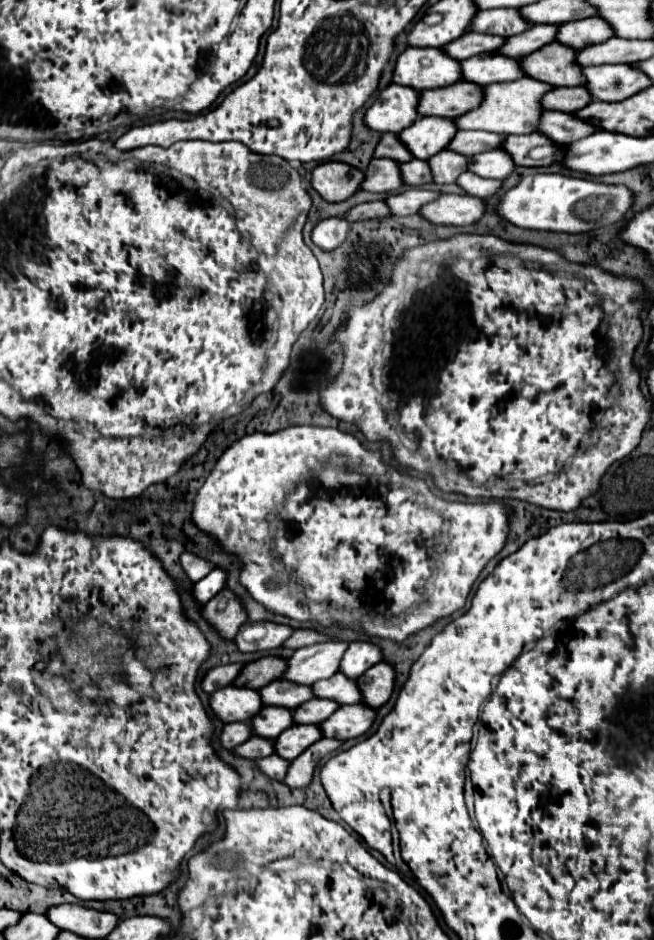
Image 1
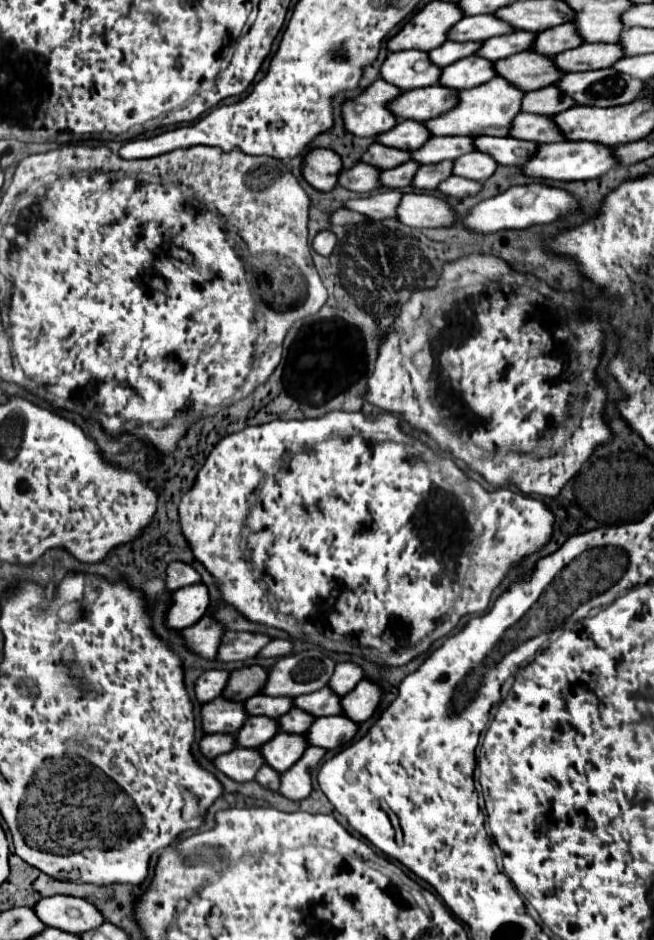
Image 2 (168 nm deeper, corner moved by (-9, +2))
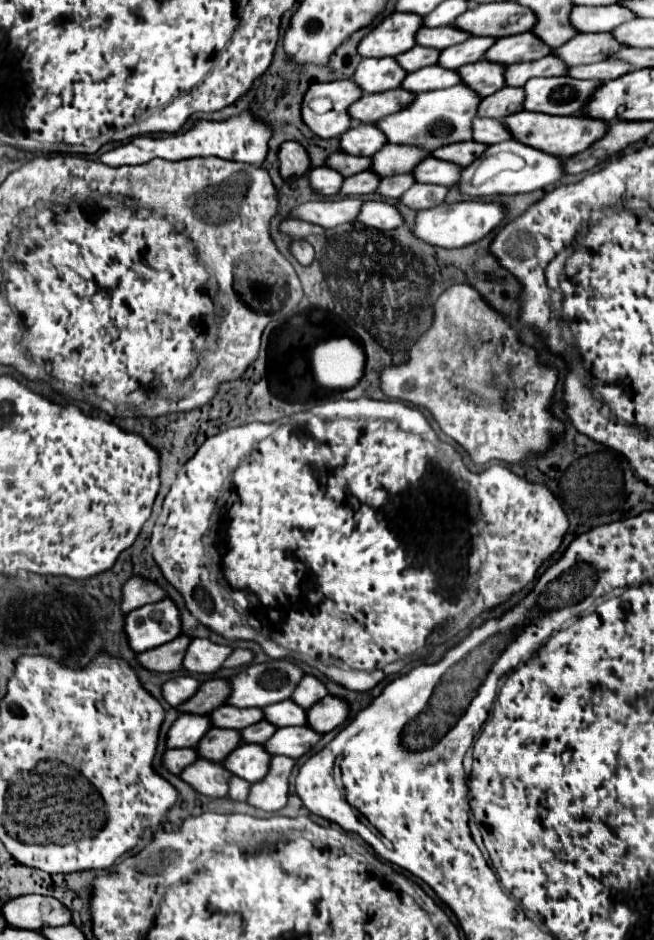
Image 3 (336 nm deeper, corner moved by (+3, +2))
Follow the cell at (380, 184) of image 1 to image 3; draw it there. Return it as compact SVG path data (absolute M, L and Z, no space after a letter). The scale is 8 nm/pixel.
M315 167L309 171L309 181L315 193L321 193L325 197L333 197L339 193L341 183L345 181L343 175L339 175L339 171L333 171L331 167Z

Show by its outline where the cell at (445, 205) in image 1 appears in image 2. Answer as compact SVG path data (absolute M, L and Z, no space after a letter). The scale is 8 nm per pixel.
M403 193L397 205L397 219L407 227L449 227L455 223L455 213L441 197Z

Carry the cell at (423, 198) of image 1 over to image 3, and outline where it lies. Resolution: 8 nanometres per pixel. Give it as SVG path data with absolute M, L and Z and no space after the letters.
M345 197L345 199L323 199L323 201L309 201L293 209L291 217L305 219L309 223L317 223L325 229L337 227L341 223L349 223L357 219L357 211L361 211L361 199Z

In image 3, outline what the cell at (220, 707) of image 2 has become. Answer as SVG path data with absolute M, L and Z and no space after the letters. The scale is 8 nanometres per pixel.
M181 713L179 719L171 725L167 735L167 747L195 747L209 731L213 723L209 723L209 715L187 715Z

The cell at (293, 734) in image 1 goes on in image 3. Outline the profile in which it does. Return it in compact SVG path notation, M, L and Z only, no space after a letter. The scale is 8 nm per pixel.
M241 743L223 765L237 777L247 779L249 783L261 781L269 771L271 755L259 743Z

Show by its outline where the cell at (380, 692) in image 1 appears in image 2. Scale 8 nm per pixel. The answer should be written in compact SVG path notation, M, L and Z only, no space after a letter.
M361 679L355 685L355 689L341 699L343 715L353 723L363 723L375 713L379 699L381 699L381 687L367 679Z

